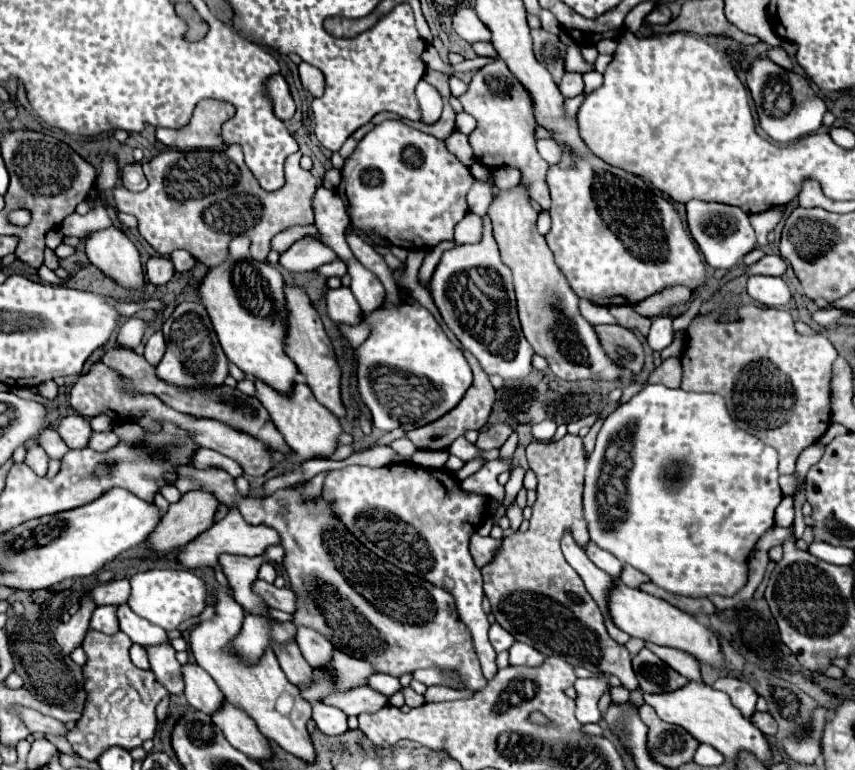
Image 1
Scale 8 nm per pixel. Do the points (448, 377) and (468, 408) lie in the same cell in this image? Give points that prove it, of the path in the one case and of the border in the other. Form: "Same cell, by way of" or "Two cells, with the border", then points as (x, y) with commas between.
Two cells, with the border (406, 433), (411, 429), (427, 426), (458, 407), (458, 404), (462, 401), (462, 398), (473, 382), (473, 372), (463, 352)

